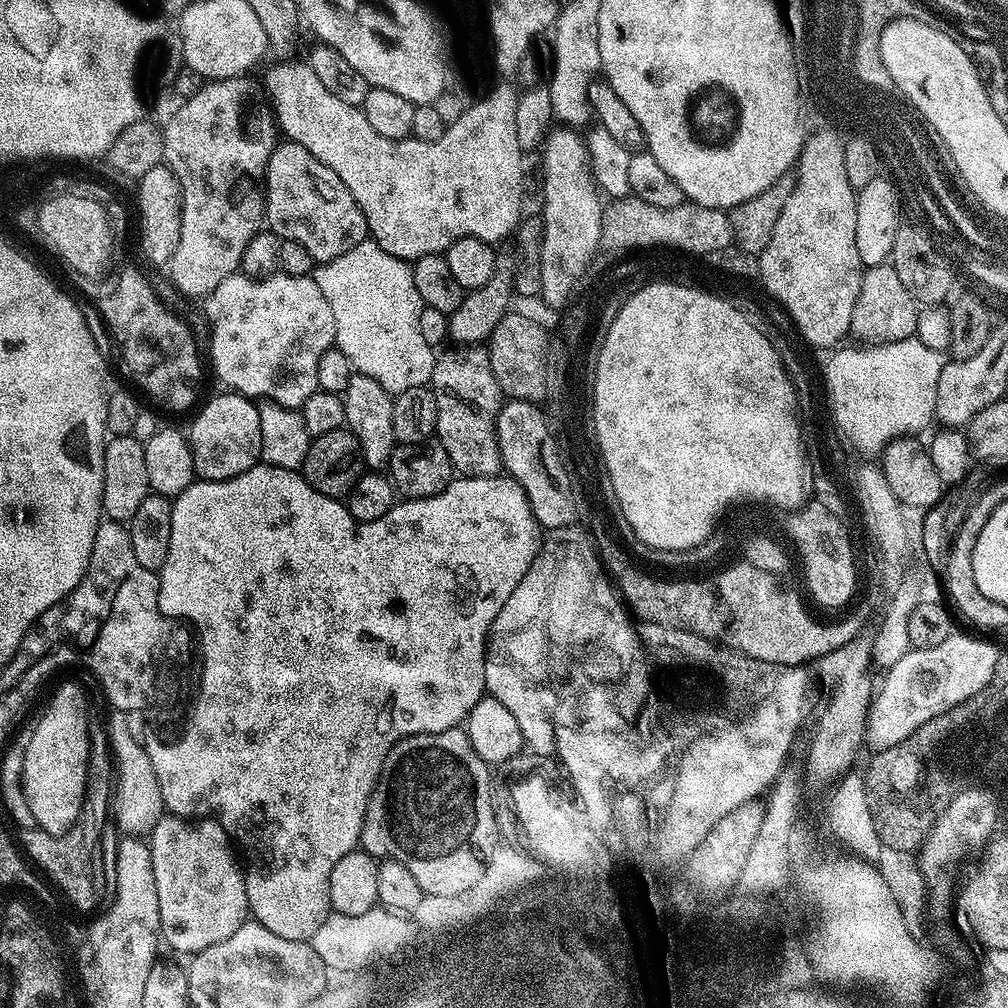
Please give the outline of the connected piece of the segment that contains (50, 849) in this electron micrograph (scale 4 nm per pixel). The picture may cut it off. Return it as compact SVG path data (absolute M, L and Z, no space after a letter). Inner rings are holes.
M96 714L89 715L88 718L88 757L92 760L92 800L84 797L84 801L88 803L88 820L84 820L84 832L88 832L88 836L80 836L80 832L76 832L72 840L48 840L48 834L38 830L28 832L24 836L24 842L40 864L64 883L66 891L76 904L82 907L86 914L92 914L96 912L96 903L100 900L100 864L98 852L88 852L88 848L98 848L92 843L92 836L101 839L104 819L109 819L110 801L114 795L112 743L108 741L105 721L100 721Z

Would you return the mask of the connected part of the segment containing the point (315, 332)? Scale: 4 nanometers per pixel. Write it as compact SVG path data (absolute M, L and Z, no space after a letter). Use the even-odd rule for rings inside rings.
M237 274L222 278L203 304L204 312L212 323L212 364L225 389L249 398L264 396L260 398L297 410L304 405L306 398L310 398L310 394L318 391L318 358L335 345L336 327L330 302L326 302L322 290L318 290L315 278L277 274L264 280L252 280Z

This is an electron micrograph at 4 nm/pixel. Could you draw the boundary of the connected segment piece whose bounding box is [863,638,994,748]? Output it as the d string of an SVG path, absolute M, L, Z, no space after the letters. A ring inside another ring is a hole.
M978 638L978 664L970 664L970 668L960 668L958 674L950 676L924 676L924 678L890 678L890 682L882 682L875 689L871 704L868 706L866 727L863 739L869 740L880 748L889 748L905 740L914 730L940 715L951 707L964 702L976 692L982 690L992 678L994 653L989 641Z

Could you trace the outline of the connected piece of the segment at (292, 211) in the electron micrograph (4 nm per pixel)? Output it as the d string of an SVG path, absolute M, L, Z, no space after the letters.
M295 140L277 143L264 169L264 218L267 227L280 235L281 240L293 240L310 250L313 261L333 260L346 250L354 250L369 239L366 218L354 202L354 194L346 190L346 182L322 166L306 146Z

